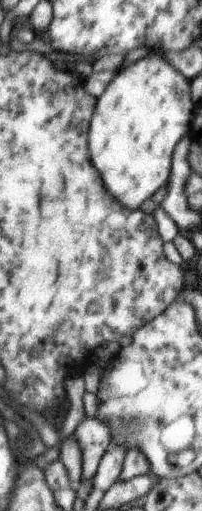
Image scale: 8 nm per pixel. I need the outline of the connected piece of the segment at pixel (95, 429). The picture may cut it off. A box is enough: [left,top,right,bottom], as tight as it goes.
[74,416,113,482]

